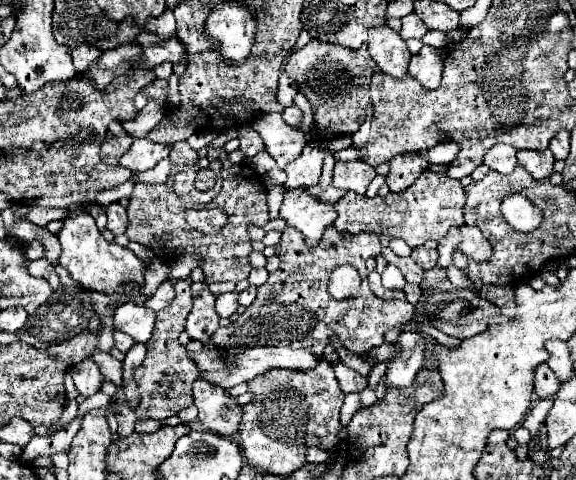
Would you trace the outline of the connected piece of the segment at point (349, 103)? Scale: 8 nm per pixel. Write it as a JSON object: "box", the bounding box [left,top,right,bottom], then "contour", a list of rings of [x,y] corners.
{"box":[285,39,379,143],"contour":[[[311,39],[305,47],[291,51],[285,61],[285,71],[291,79],[301,83],[301,93],[309,97],[313,107],[313,137],[317,143],[329,143],[335,137],[355,133],[367,119],[367,107],[371,103],[371,77],[379,71],[379,67],[365,47],[347,49],[337,43]]]}

